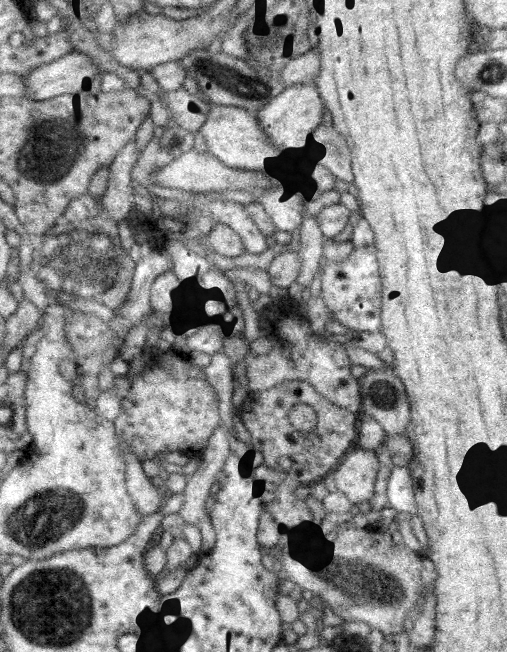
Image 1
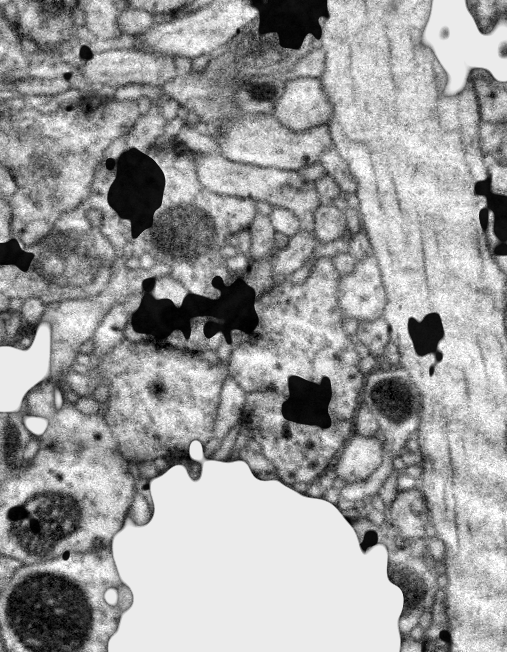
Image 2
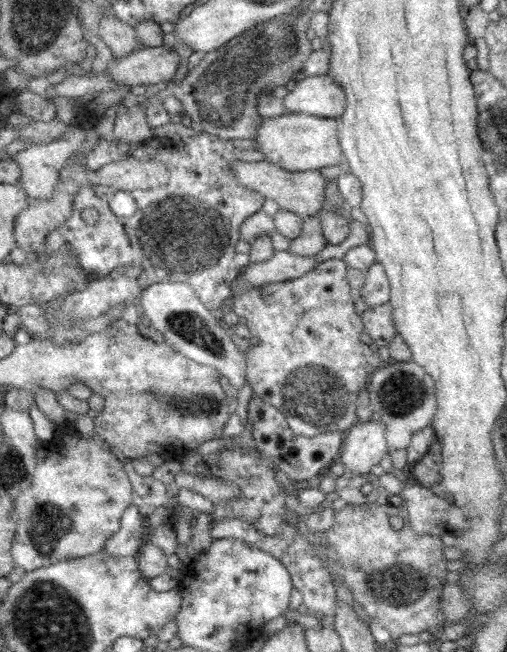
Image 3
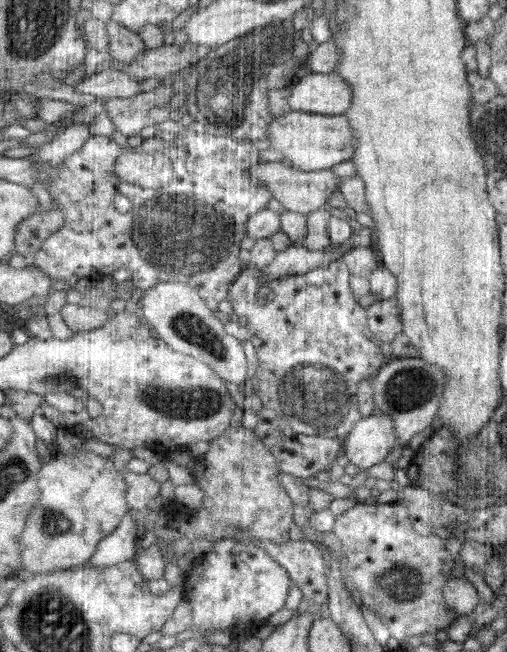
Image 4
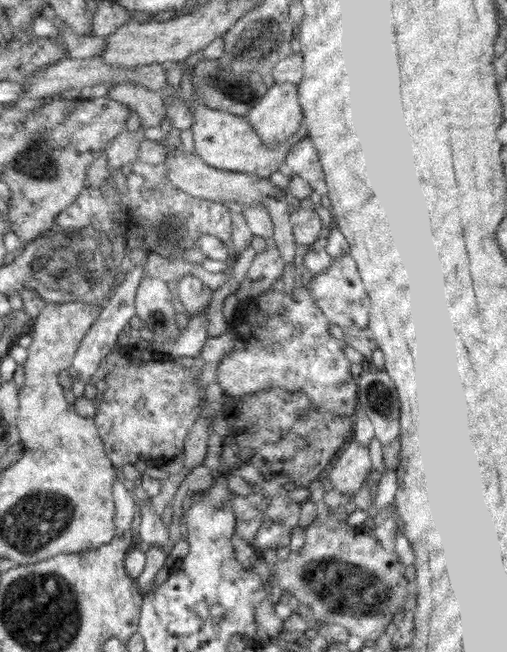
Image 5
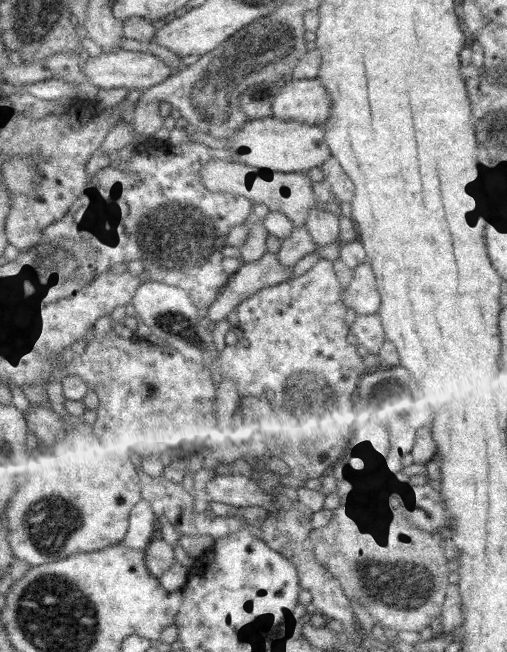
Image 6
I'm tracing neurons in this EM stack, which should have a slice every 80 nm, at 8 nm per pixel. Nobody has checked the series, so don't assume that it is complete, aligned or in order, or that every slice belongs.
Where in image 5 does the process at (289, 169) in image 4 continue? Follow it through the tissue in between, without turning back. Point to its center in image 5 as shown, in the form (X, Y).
(187, 171)

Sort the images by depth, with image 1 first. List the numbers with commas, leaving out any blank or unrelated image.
1, 5, 2, 6, 3, 4

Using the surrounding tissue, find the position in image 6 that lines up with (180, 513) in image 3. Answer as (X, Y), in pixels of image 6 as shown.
(187, 511)

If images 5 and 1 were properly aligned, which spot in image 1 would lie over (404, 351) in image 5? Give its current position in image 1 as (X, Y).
(419, 348)

